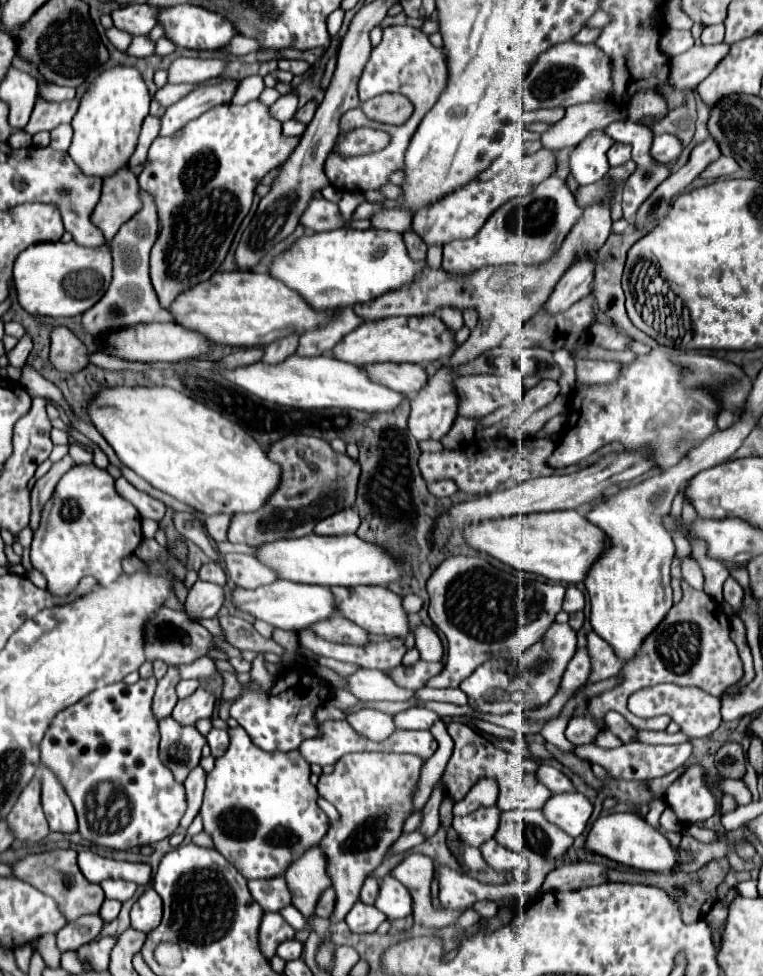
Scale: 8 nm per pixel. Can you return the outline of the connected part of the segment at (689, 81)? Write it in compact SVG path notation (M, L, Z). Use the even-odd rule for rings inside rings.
M721 42L717 46L693 46L689 52L675 56L671 60L669 82L675 88L697 88L713 68L729 54L729 44Z

